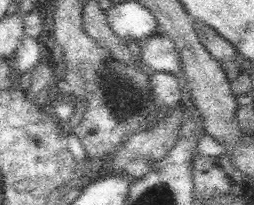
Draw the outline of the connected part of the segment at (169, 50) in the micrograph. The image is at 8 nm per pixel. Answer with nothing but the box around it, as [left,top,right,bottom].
[138,34,181,75]

